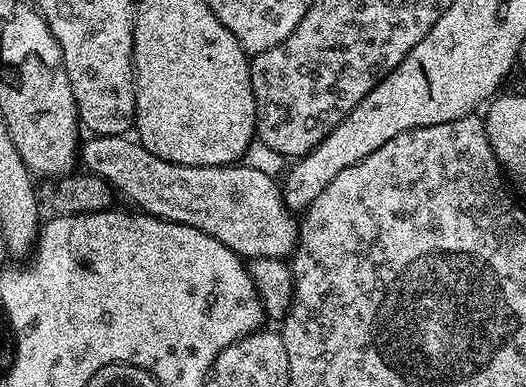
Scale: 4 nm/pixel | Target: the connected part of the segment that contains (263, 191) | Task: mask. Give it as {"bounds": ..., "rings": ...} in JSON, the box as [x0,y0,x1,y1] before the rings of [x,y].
{"bounds":[81,136,299,259],"rings":[[[88,136],[81,145],[81,165],[111,186],[128,201],[128,206],[163,221],[181,223],[205,231],[205,235],[216,237],[225,247],[244,259],[252,257],[290,258],[295,252],[295,241],[299,238],[299,221],[296,214],[283,201],[280,182],[264,172],[255,171],[242,163],[229,165],[174,165],[153,155],[138,140],[130,136]]]}

